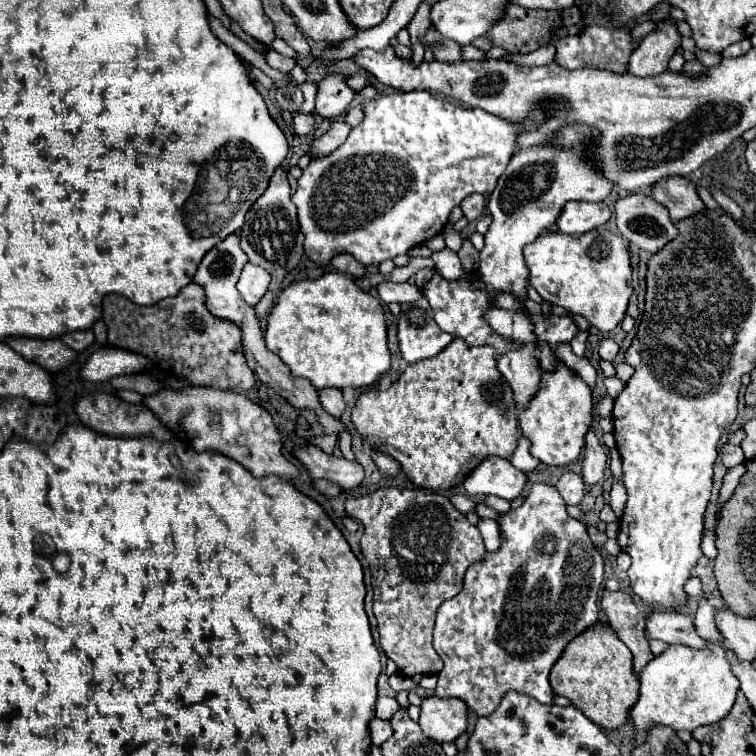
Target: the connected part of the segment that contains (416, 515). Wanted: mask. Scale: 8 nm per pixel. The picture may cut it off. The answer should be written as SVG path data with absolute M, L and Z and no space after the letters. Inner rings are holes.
M378 488L366 496L348 498L345 502L346 513L364 524L364 536L360 540L362 554L370 564L372 588L374 588L374 616L380 632L380 646L388 658L392 658L402 676L414 674L438 674L442 670L442 660L432 648L432 628L434 614L438 606L454 598L462 590L462 578L468 566L480 562L486 554L482 536L476 526L472 526L466 516L452 506L452 502L434 492L406 490L406 488Z

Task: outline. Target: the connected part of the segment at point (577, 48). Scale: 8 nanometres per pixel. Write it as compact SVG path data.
M586 26L576 36L564 36L556 42L556 58L554 62L562 68L600 68L610 70L616 74L626 74L628 58L634 52L634 40L630 28L600 28L600 26Z

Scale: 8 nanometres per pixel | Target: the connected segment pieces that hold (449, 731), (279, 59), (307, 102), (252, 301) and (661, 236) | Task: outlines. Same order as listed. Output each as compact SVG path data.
M422 698L418 724L428 738L454 742L468 728L466 714L468 708L458 698Z
M268 48L268 52L266 52L266 62L268 62L270 68L276 68L276 70L280 70L284 74L288 74L296 66L296 60L294 58L286 58L286 56L278 54L272 48Z
M304 82L304 84L300 84L300 90L304 94L302 112L312 112L314 110L314 98L316 98L316 92L318 92L318 84L316 82Z
M252 262L244 264L242 276L238 280L238 292L250 306L258 304L258 300L266 294L268 284L270 284L270 274L262 270L262 266L256 266Z
M630 194L616 202L616 224L630 244L650 254L658 252L676 234L668 210L644 194Z

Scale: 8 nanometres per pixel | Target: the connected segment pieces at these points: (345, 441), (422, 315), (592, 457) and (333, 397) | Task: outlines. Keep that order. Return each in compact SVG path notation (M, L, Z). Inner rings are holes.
M348 432L339 433L340 450L344 458L350 461L356 461L354 453L352 452L352 437Z
M424 296L416 302L402 304L398 316L398 342L402 358L408 364L440 354L452 340L454 336L442 332L434 322L434 314Z
M590 428L590 432L586 434L586 454L584 454L584 462L582 462L584 484L588 488L592 488L596 482L602 480L604 470L606 470L606 454L604 454L598 438L594 436L594 430Z
M324 388L324 390L318 390L318 398L320 398L320 404L322 408L332 414L334 418L340 418L340 414L344 412L344 398L342 398L342 392L338 388Z

